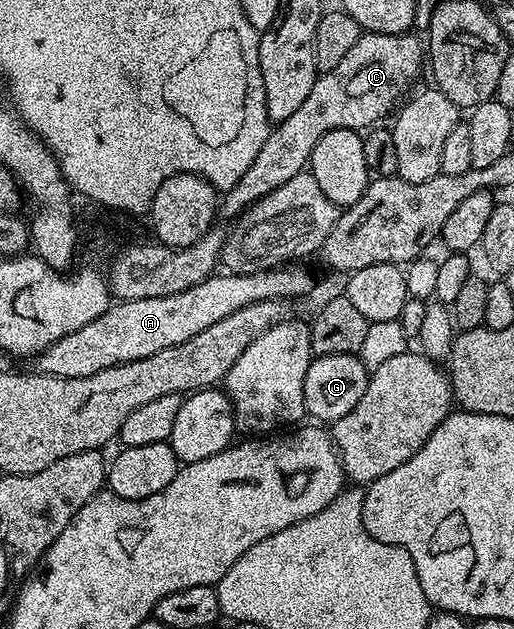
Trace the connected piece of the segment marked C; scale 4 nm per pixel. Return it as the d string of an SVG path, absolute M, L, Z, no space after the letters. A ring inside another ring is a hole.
M363 33L333 69L318 76L303 104L290 117L285 117L285 121L272 126L265 145L261 145L261 153L257 153L257 161L245 171L245 177L233 189L222 192L218 214L234 220L261 201L261 197L273 193L273 189L281 189L285 181L308 170L313 149L325 133L333 133L333 129L362 132L386 120L383 118L387 114L388 118L412 90L411 82L422 67L424 70L425 47L418 34Z

